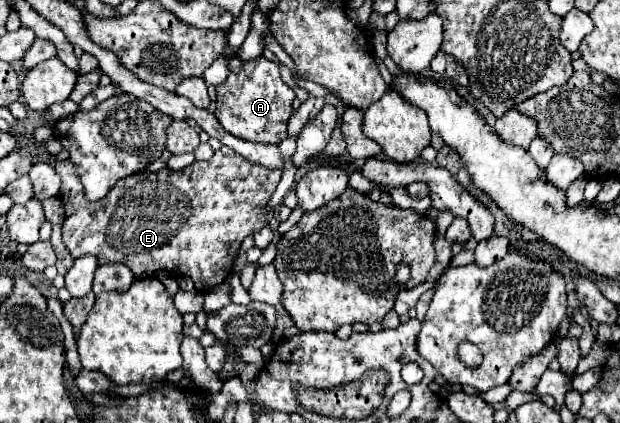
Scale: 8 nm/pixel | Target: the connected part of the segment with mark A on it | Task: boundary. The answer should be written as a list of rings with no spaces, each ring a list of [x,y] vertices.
[[[258,56],[244,62],[240,72],[230,72],[226,82],[216,86],[216,112],[214,116],[226,132],[260,144],[280,144],[288,132],[286,124],[292,114],[292,102],[296,94],[280,78],[278,64]]]

